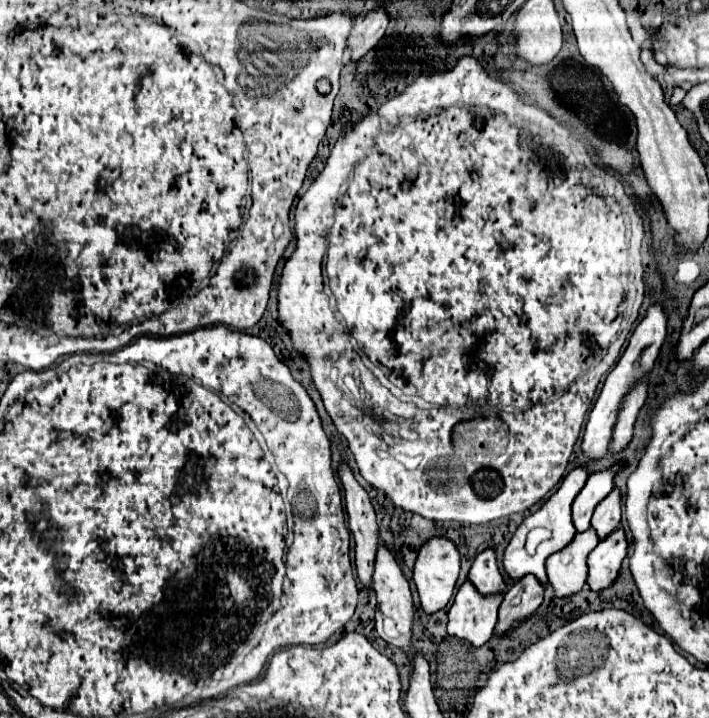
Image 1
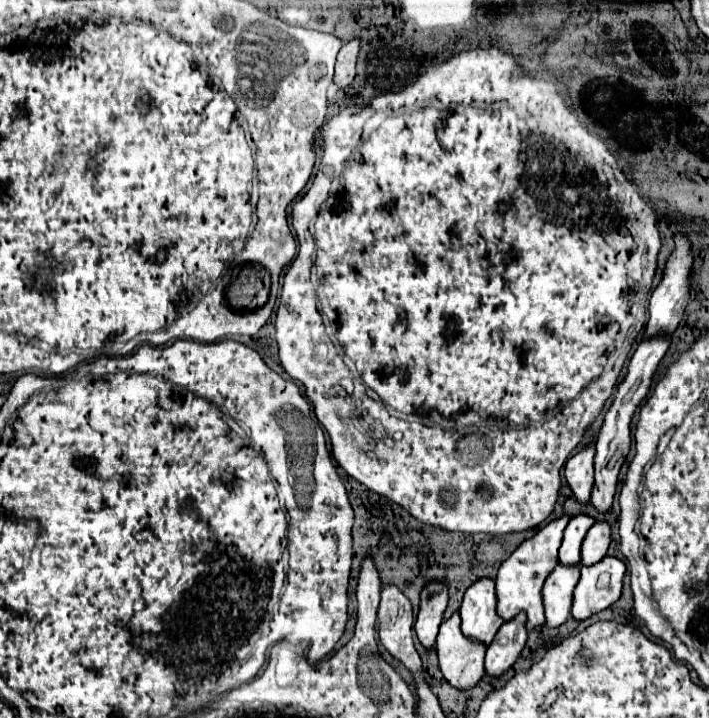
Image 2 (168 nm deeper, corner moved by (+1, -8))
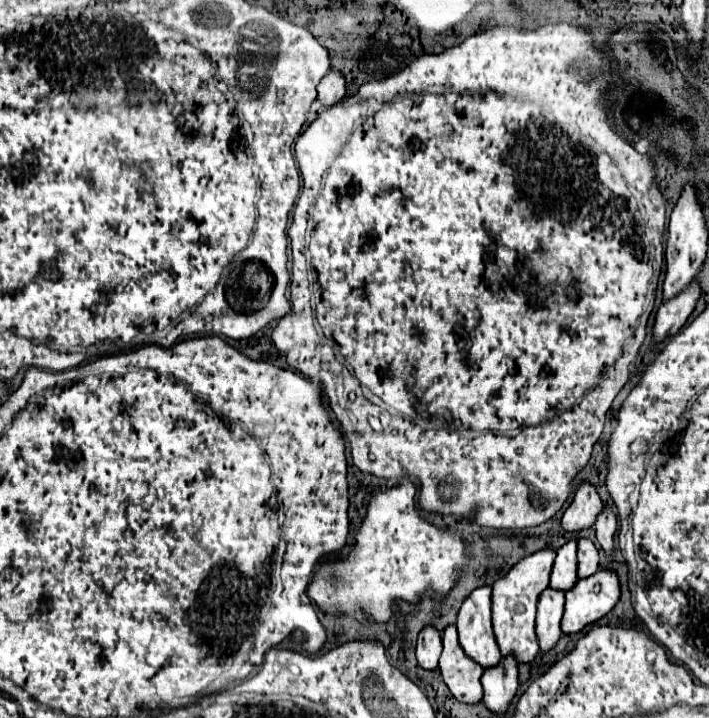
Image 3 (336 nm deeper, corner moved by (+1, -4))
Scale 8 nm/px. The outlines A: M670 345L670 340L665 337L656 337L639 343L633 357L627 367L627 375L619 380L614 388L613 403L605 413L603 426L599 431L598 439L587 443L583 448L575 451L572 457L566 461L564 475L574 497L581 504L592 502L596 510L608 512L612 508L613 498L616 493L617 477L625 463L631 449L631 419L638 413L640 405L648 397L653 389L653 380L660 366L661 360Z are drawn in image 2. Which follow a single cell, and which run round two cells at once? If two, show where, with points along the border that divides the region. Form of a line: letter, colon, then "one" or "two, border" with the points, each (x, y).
A: two, border (596, 443), (593, 457), (593, 484), (590, 500)

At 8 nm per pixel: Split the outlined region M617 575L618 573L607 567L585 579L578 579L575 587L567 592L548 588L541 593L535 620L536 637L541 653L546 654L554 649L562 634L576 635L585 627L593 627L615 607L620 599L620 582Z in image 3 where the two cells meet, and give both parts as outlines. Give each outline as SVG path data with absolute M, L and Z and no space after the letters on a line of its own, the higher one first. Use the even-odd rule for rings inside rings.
M607 567L585 579L578 579L575 587L565 592L562 634L576 635L585 627L593 627L615 607L620 599L617 575Z
M545 589L536 607L535 630L541 653L554 649L562 636L561 621L564 613L565 592Z

